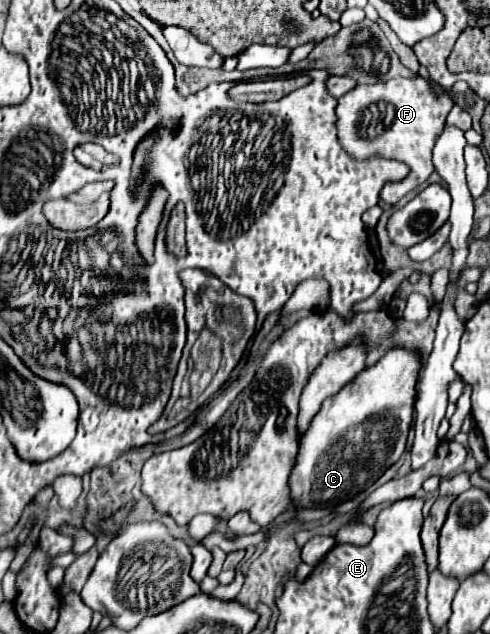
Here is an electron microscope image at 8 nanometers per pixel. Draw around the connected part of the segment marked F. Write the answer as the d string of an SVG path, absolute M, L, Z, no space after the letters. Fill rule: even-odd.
M420 76L418 78L394 78L394 80L378 82L378 84L360 84L352 92L344 94L338 100L338 108L336 108L336 114L338 114L338 138L340 138L340 144L344 146L344 150L348 154L352 154L356 160L360 160L360 158L366 160L372 154L380 154L384 158L402 160L410 168L408 178L404 178L402 182L390 182L380 192L380 198L384 202L396 204L410 190L414 190L416 186L426 182L428 176L434 172L434 164L430 160L432 146L434 146L434 142L441 134L440 132L444 124L446 124L446 116L452 110L452 106L454 106L454 100L448 94L438 96L434 92L434 88Z

